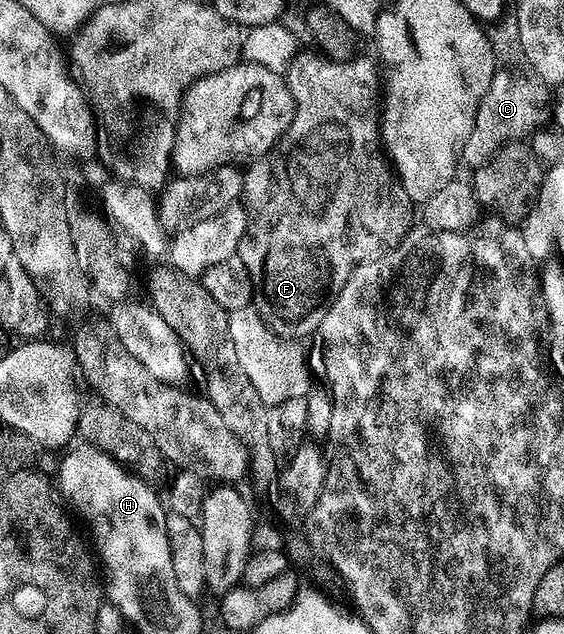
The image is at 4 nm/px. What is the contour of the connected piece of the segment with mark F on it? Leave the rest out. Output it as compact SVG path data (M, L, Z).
M297 52L295 54L287 71L289 92L293 97L291 124L285 129L285 135L266 154L262 154L261 157L252 159L248 163L248 166L250 165L249 171L246 169L243 174L245 183L241 193L245 211L249 214L249 227L245 233L245 238L241 241L239 257L243 260L243 264L253 281L256 309L269 320L282 318L285 322L297 322L300 318L307 317L308 314L315 313L314 315L316 315L322 307L337 297L337 293L345 287L351 272L360 262L366 262L368 258L374 257L386 243L396 244L400 242L411 229L411 223L409 223L411 199L407 196L405 189L401 187L401 179L397 177L381 145L378 63L374 59L373 63L369 58L357 58L358 56L350 56L344 60L334 60L324 53L316 53L303 54L303 52Z

